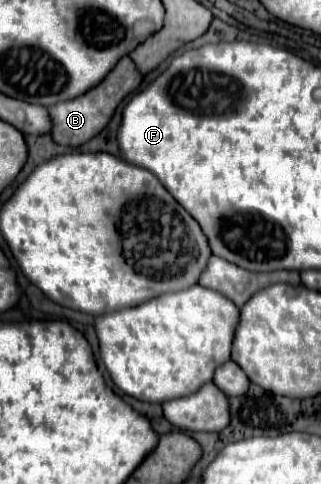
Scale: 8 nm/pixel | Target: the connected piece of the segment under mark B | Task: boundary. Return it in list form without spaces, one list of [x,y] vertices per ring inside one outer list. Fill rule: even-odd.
[[[124,56],[118,60],[118,64],[112,68],[112,72],[94,88],[90,88],[88,92],[72,98],[72,100],[64,100],[58,102],[54,106],[48,108],[50,120],[52,120],[52,128],[50,128],[50,136],[56,144],[64,144],[64,146],[78,146],[86,140],[90,140],[92,136],[96,136],[112,118],[116,106],[120,104],[120,100],[130,94],[132,90],[136,90],[142,82],[142,74],[136,70],[134,62]]]

